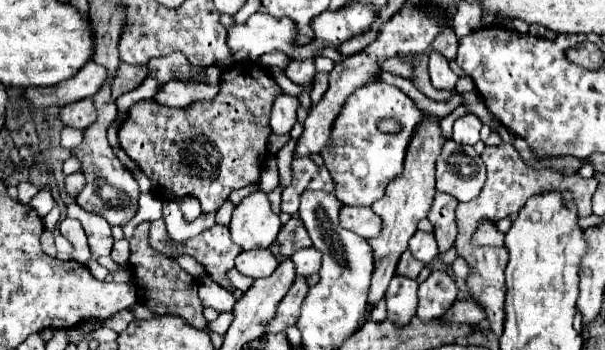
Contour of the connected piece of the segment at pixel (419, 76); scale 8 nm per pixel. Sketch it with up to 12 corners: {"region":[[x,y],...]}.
{"region":[[427,55],[416,63],[414,85],[434,101],[448,101],[452,91],[440,91],[430,83]]}

